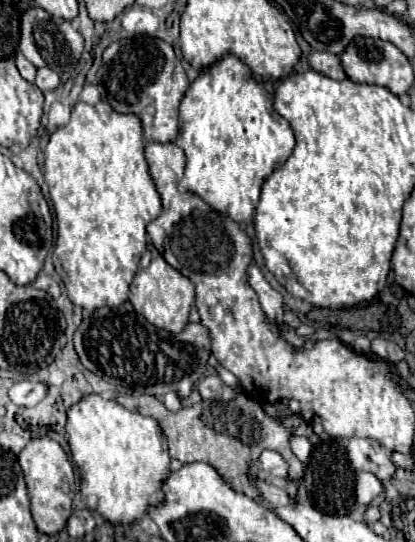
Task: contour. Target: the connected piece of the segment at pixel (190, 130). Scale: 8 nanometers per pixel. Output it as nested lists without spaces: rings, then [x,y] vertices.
[[[227,54],[221,58],[221,62],[205,68],[185,92],[179,106],[179,126],[179,146],[183,148],[187,160],[179,190],[201,196],[213,210],[233,218],[239,224],[249,224],[253,220],[265,178],[271,176],[275,168],[283,166],[295,148],[293,130],[289,122],[281,120],[281,116],[275,112],[267,90],[253,80],[251,70],[239,58]]]

